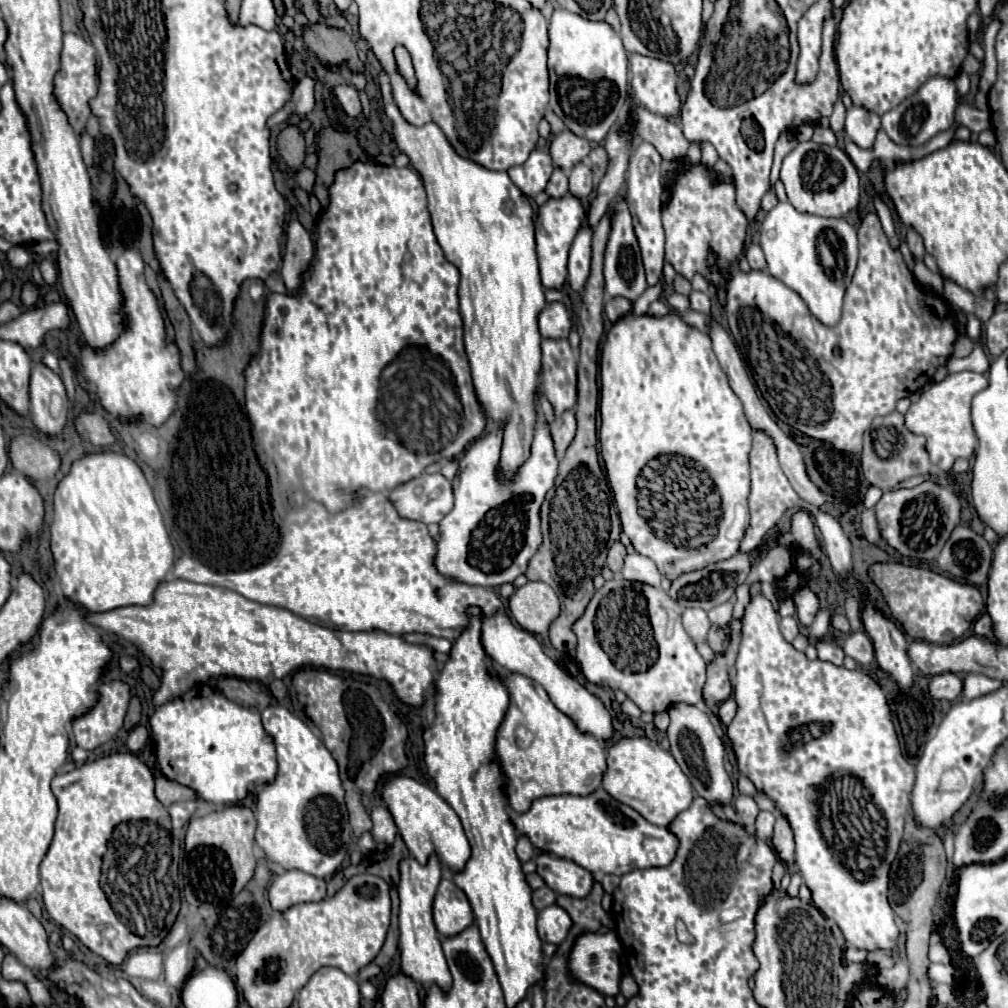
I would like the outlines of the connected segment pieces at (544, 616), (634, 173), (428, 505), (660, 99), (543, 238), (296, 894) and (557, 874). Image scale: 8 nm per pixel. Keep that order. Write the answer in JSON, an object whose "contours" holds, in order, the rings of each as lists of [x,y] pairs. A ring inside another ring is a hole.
{"contours":[[[[528,581],[510,597],[514,619],[534,635],[546,635],[550,623],[560,615],[560,601],[554,589],[542,581]]],[[[640,143],[634,153],[630,155],[628,165],[628,209],[632,215],[634,233],[638,237],[638,245],[642,251],[642,263],[646,269],[648,285],[656,285],[662,277],[664,265],[664,229],[660,221],[660,207],[662,207],[662,183],[660,183],[660,163],[662,157],[658,155],[656,147],[650,143]]],[[[440,473],[420,475],[390,493],[390,501],[404,519],[420,521],[424,525],[438,523],[454,505],[450,481]]],[[[630,55],[630,63],[630,85],[638,103],[644,105],[650,113],[662,117],[678,117],[680,99],[676,93],[678,75],[674,65],[644,55]]],[[[566,195],[566,199],[548,199],[540,209],[536,217],[536,251],[538,251],[538,263],[540,263],[540,275],[542,285],[548,289],[560,289],[566,281],[566,263],[568,263],[568,251],[574,241],[574,235],[578,233],[580,225],[584,221],[584,207],[580,199],[574,195]]],[[[292,869],[274,877],[268,889],[268,897],[272,909],[286,911],[298,903],[322,901],[326,897],[326,881],[304,871]]],[[[550,853],[536,855],[536,873],[542,873],[544,883],[560,895],[584,897],[594,883],[590,871],[580,867],[578,863],[562,857],[554,857]]]]}

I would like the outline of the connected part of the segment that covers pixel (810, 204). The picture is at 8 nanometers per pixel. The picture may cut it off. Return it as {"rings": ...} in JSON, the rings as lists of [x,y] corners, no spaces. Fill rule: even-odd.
{"rings":[[[814,141],[798,143],[782,161],[780,181],[784,183],[788,201],[800,213],[812,213],[820,217],[844,217],[848,211],[856,209],[860,199],[858,171],[850,157],[830,145],[818,145]]]}

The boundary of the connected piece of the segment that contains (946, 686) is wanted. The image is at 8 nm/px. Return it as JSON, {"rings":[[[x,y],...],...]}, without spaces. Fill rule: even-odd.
{"rings":[[[954,673],[934,675],[928,683],[928,693],[932,699],[948,699],[954,701],[962,693],[962,679]]]}

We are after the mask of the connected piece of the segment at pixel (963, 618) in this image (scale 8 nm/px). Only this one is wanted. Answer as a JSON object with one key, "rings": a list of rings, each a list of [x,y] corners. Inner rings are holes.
{"rings":[[[874,563],[868,567],[870,581],[880,589],[894,621],[902,625],[906,635],[928,643],[948,645],[970,631],[972,623],[984,611],[984,599],[970,583],[958,583],[930,569],[910,567],[902,563]]]}

